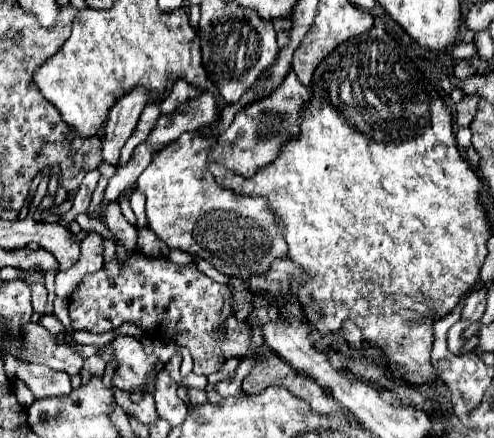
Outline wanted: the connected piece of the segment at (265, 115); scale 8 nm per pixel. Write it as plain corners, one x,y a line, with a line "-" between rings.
291,70
279,90
241,108
223,134
203,136
201,132
185,132
175,142
157,150
135,186
147,198
149,228
169,248
201,254
203,260
227,276
247,278
249,274
263,274
269,270
273,258
287,256
287,242
279,234
267,202
257,196
237,196
217,186
205,166
217,160
231,172
253,176
259,166
275,160
279,146
291,134
299,132
297,114
303,102
309,102
309,88

